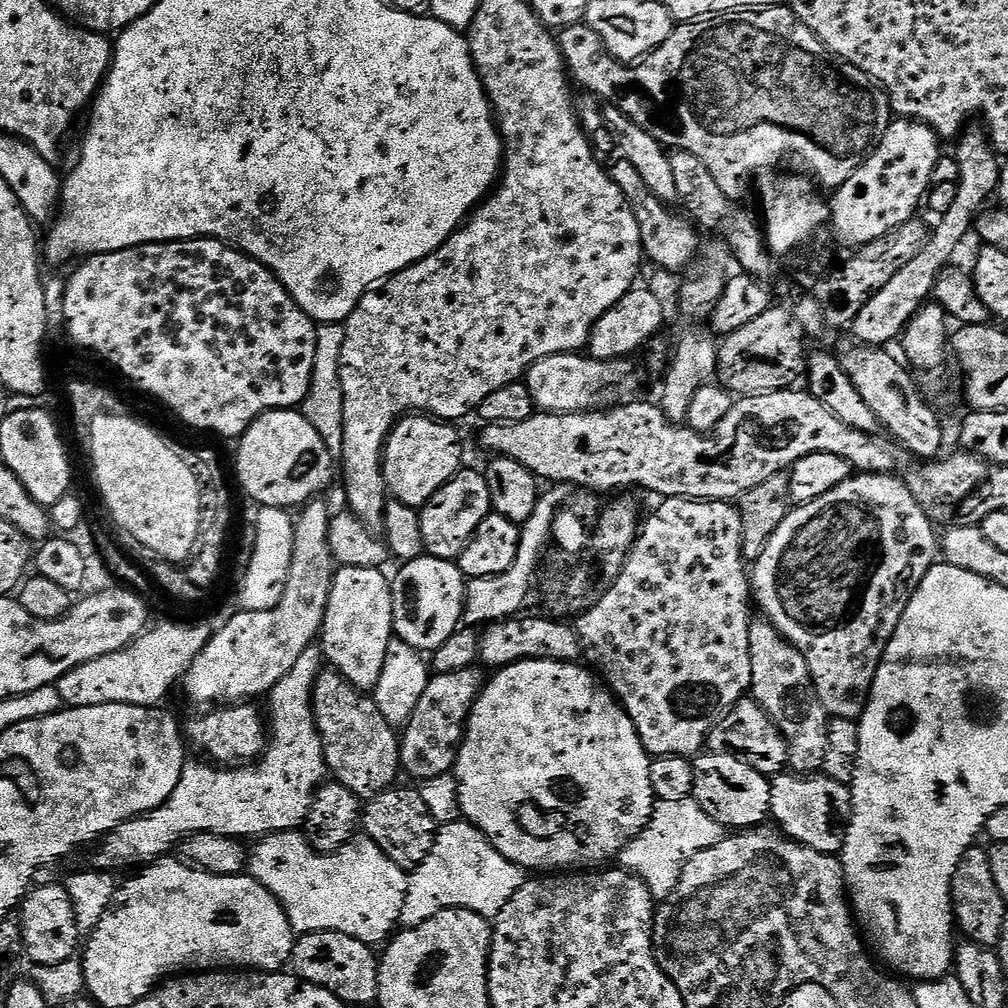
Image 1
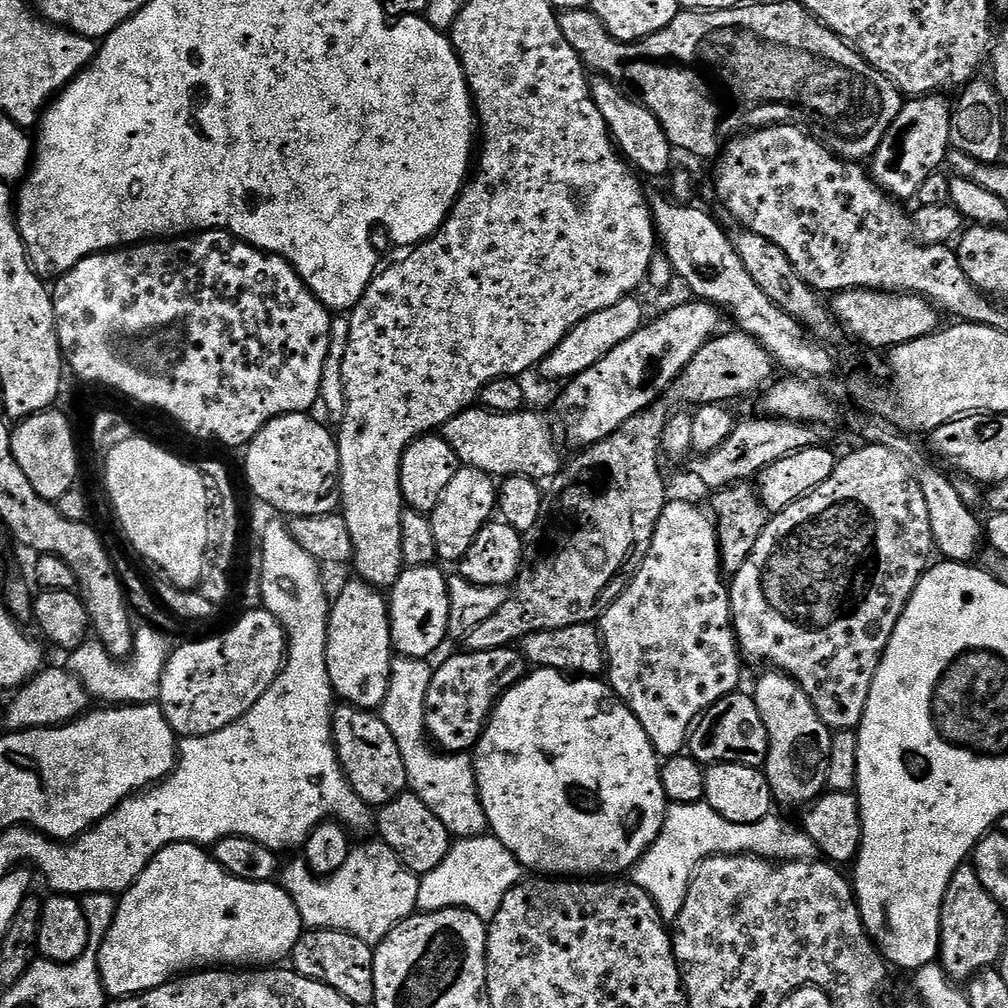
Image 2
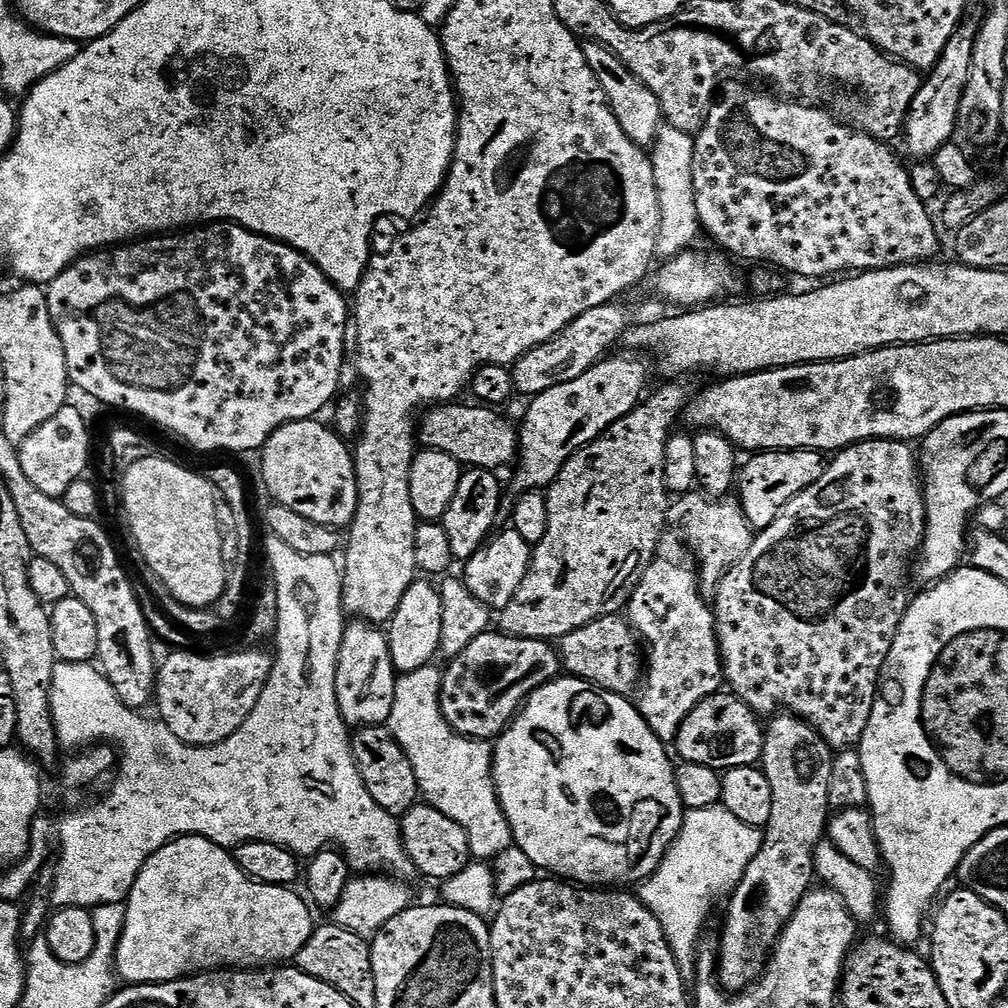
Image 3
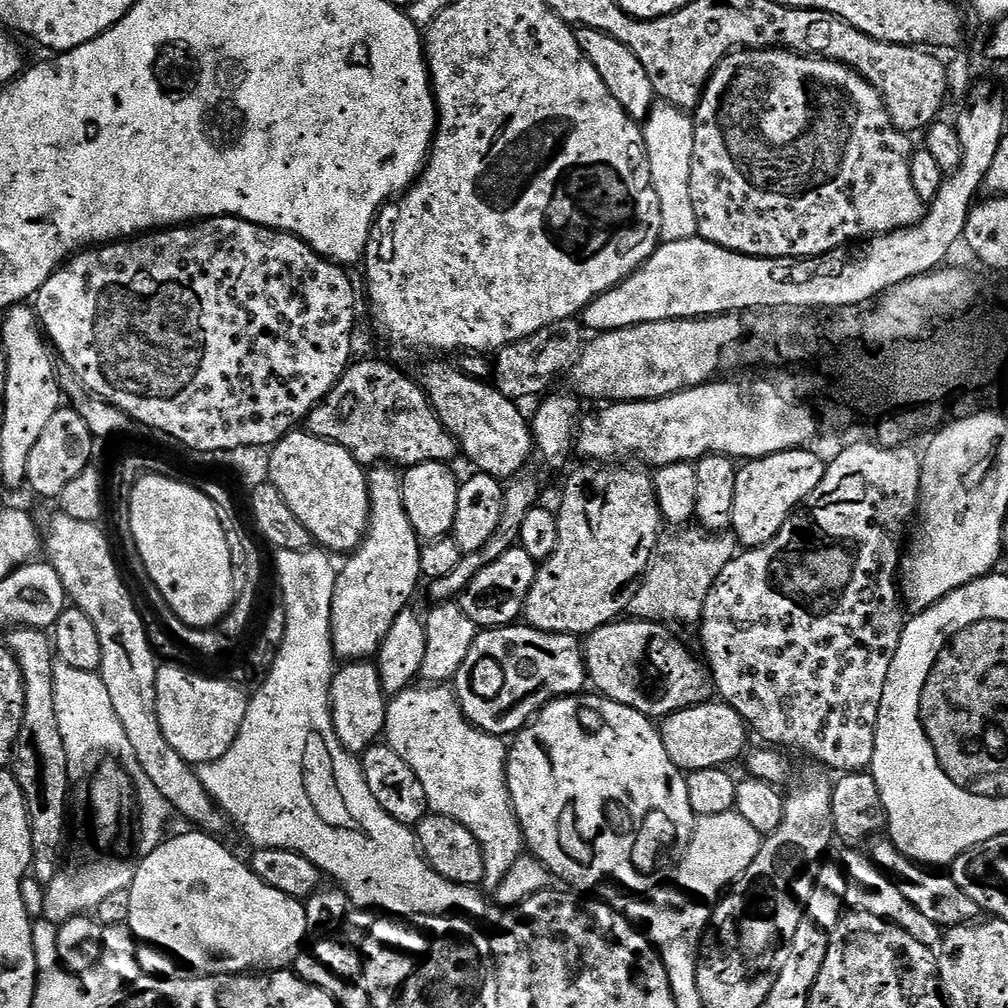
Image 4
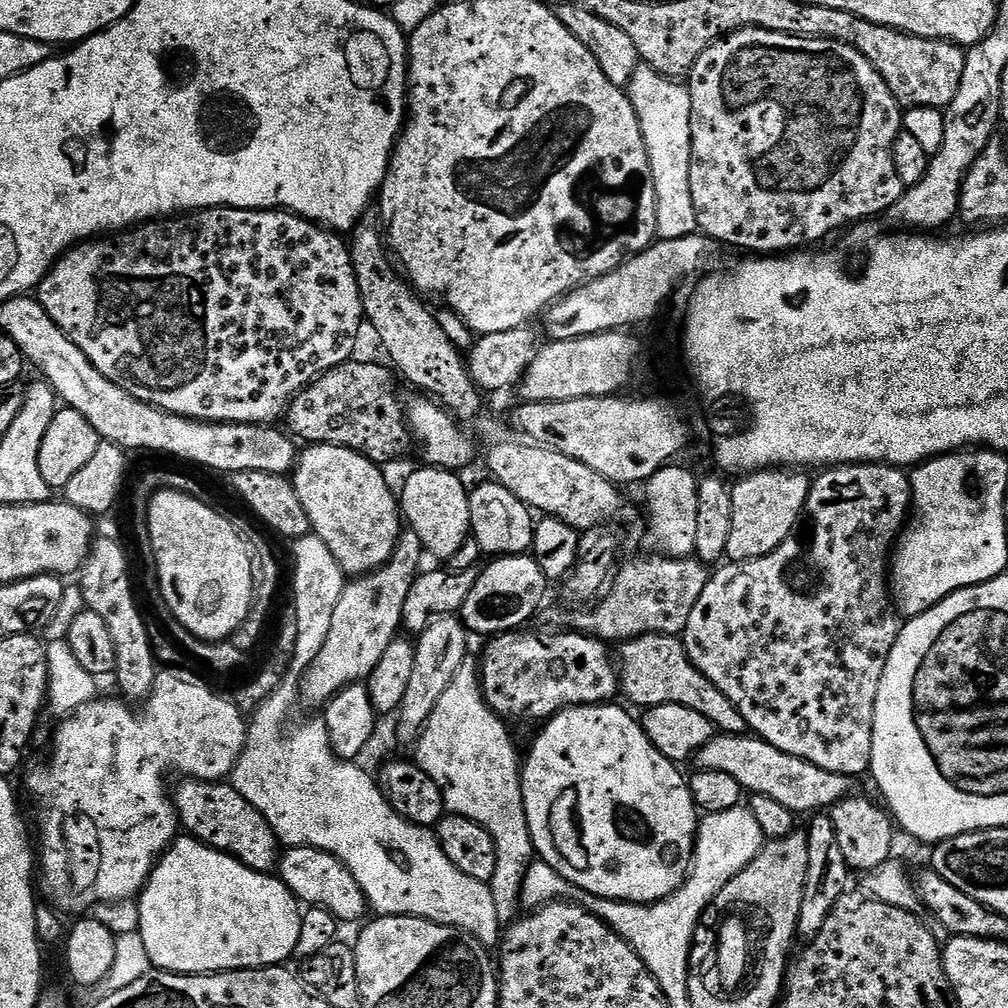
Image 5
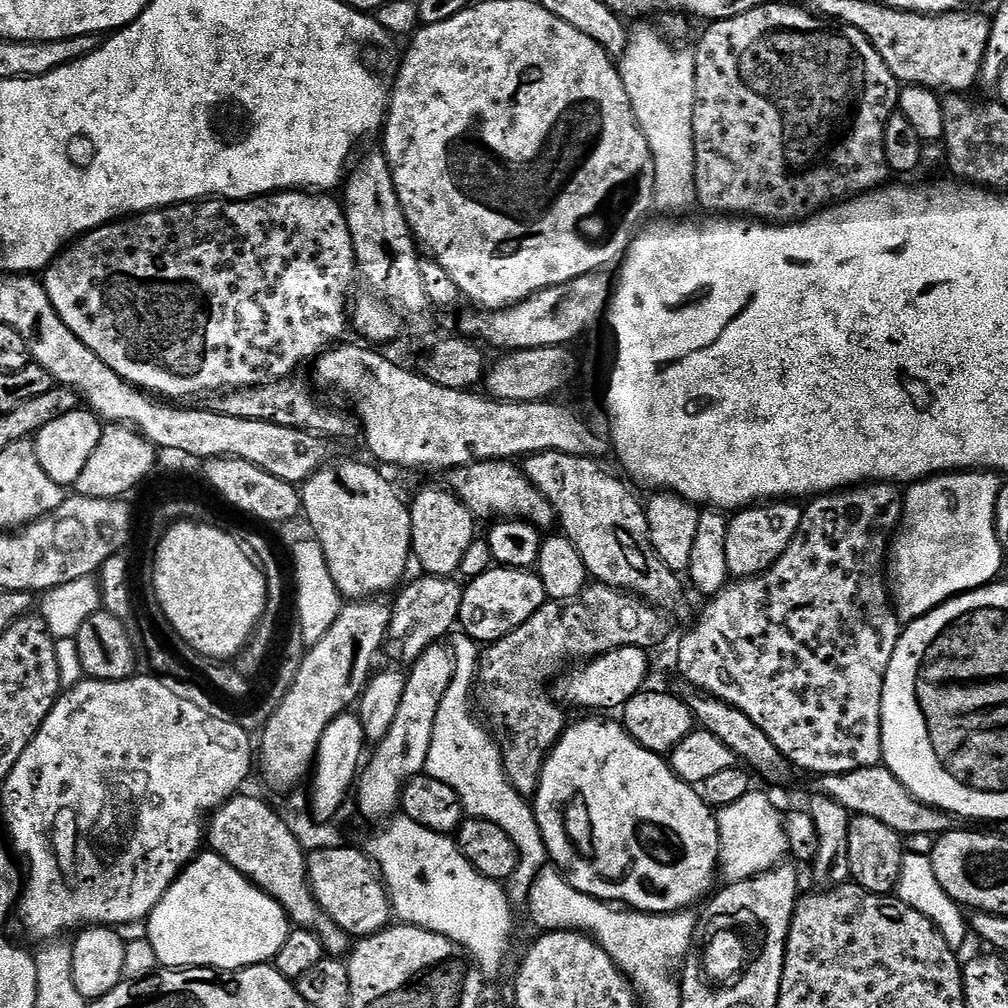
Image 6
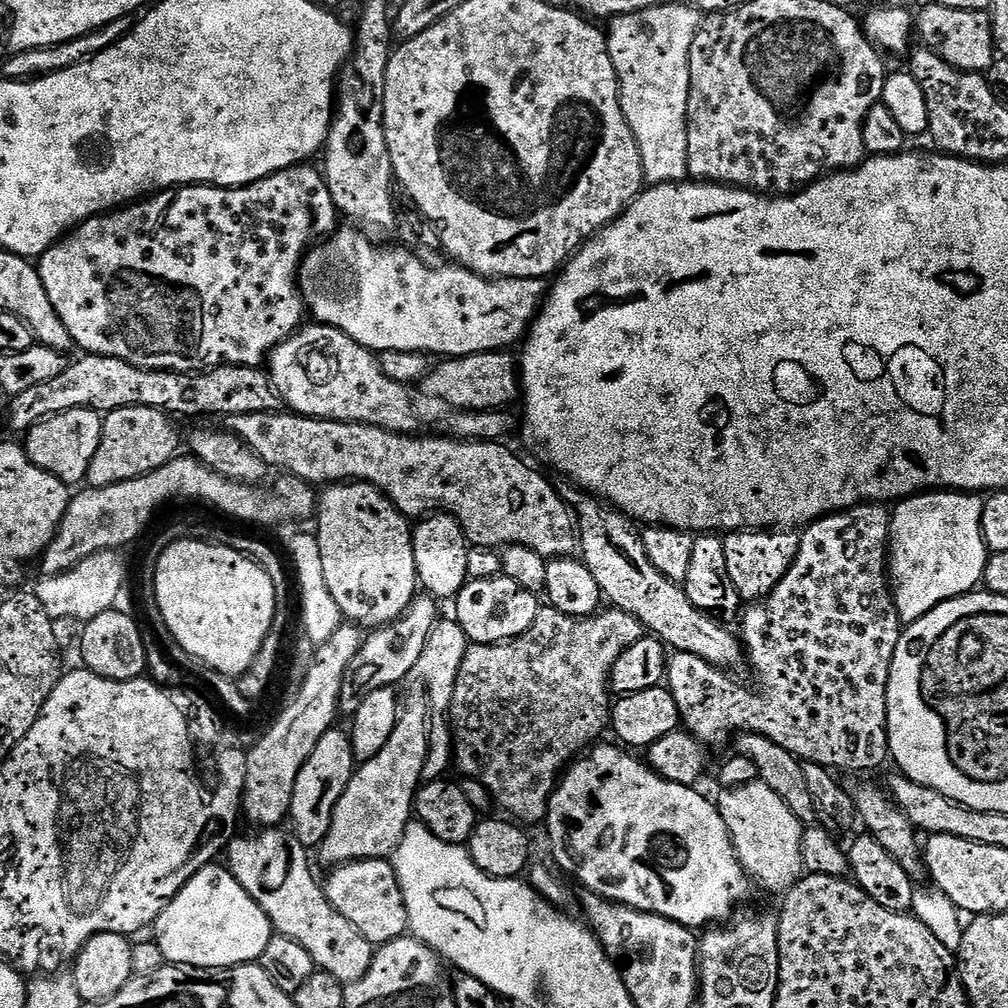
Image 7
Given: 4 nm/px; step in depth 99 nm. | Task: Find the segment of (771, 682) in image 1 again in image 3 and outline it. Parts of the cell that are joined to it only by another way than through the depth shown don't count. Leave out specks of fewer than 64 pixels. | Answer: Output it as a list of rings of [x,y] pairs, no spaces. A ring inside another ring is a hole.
[[[777,714],[767,721],[762,770],[766,774],[766,782],[770,782],[774,806],[770,806],[770,822],[767,828],[763,829],[762,846],[758,854],[754,854],[754,862],[750,862],[746,874],[731,893],[732,901],[729,902],[728,913],[724,916],[724,929],[720,932],[718,979],[721,988],[729,994],[743,992],[764,975],[770,950],[776,947],[776,942],[790,922],[794,910],[813,887],[816,876],[815,854],[820,841],[825,839],[830,819],[828,799],[833,755],[833,748],[824,741],[822,734],[818,734],[818,730],[811,728],[800,717]]]

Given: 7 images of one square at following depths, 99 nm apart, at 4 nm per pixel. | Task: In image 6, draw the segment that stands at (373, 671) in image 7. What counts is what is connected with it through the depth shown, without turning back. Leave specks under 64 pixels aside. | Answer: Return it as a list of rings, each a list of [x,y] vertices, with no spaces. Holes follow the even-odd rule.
[[[420,574],[417,580],[410,580],[395,593],[396,604],[391,605],[392,617],[383,647],[396,666],[411,666],[431,644],[443,641],[453,631],[451,628],[457,627],[464,597],[465,585],[456,578]]]

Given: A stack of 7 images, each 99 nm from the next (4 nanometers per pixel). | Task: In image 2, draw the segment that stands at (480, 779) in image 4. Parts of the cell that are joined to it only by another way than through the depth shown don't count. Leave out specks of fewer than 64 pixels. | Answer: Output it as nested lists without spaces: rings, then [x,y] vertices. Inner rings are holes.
[[[397,655],[392,661],[390,690],[386,692],[386,702],[378,714],[386,722],[390,734],[394,734],[398,750],[402,750],[402,762],[406,762],[406,778],[411,792],[422,798],[434,814],[438,814],[438,822],[442,822],[453,837],[482,836],[489,827],[478,794],[473,757],[462,752],[445,754],[434,747],[428,735],[426,694],[430,690],[433,671],[433,665],[427,659],[415,660]]]

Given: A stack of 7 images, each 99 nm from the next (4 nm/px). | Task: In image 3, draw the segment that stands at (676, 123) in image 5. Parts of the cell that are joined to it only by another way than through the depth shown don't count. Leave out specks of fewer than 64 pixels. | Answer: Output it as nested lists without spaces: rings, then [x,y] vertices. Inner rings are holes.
[[[671,126],[661,127],[656,142],[650,149],[654,186],[658,190],[660,203],[660,229],[656,243],[656,255],[660,258],[671,258],[693,247],[696,235],[702,229],[698,210],[694,202],[694,146],[695,139],[689,133]]]

